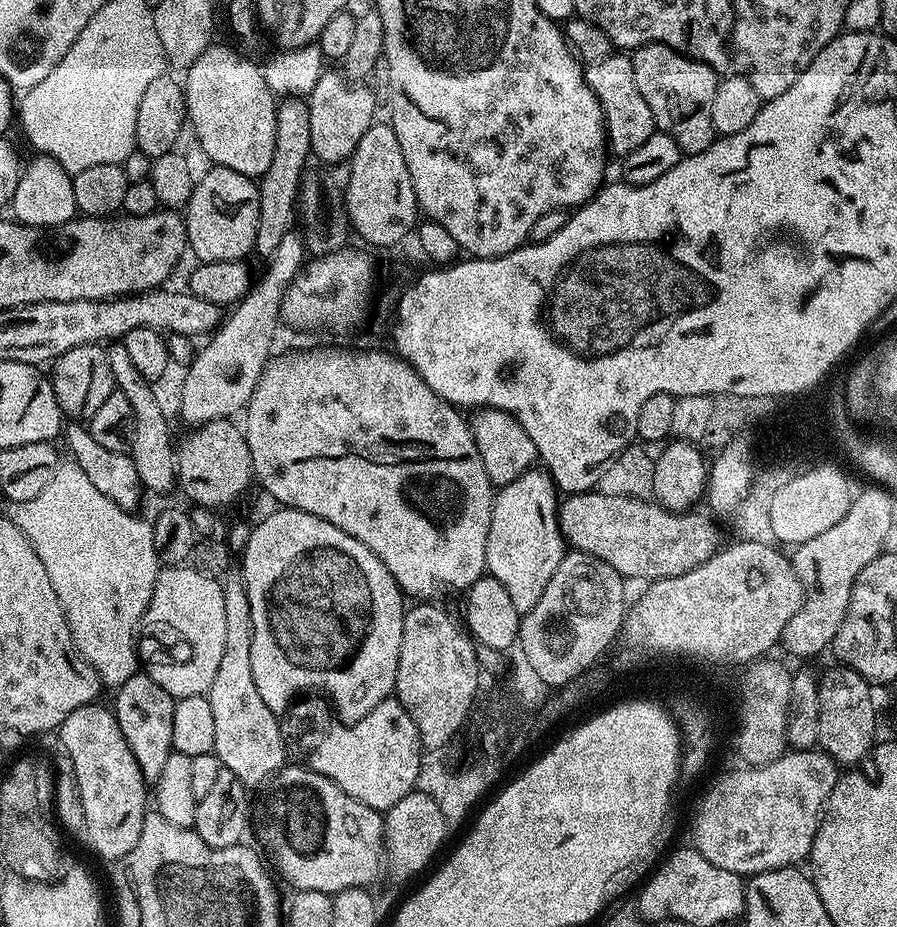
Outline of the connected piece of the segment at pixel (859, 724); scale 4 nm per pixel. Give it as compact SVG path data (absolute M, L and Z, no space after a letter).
M843 666L837 669L837 672L832 672L820 680L819 747L841 765L856 766L864 755L865 759L873 751L878 740L876 704L872 701L874 688L854 670Z

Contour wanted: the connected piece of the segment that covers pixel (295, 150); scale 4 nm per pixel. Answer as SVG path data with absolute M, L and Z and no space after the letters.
M286 98L276 105L276 146L270 170L259 177L260 209L258 210L258 234L256 235L255 255L267 258L278 250L278 242L293 231L292 215L296 212L296 195L300 192L300 179L304 176L304 167L308 156L313 155L310 138L310 114L305 103Z

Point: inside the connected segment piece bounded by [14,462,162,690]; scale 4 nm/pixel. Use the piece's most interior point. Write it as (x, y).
(100, 557)

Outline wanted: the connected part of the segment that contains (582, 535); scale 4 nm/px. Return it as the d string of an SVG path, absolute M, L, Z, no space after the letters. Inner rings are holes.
M599 490L565 495L558 504L560 533L564 535L569 549L585 552L606 562L606 566L614 566L614 570L618 570L618 574L629 581L651 582L662 578L674 578L678 574L686 574L702 562L709 560L721 547L722 541L716 537L716 528L706 517L669 512L668 509L660 507L655 502L647 504L648 502L644 498L615 497Z

